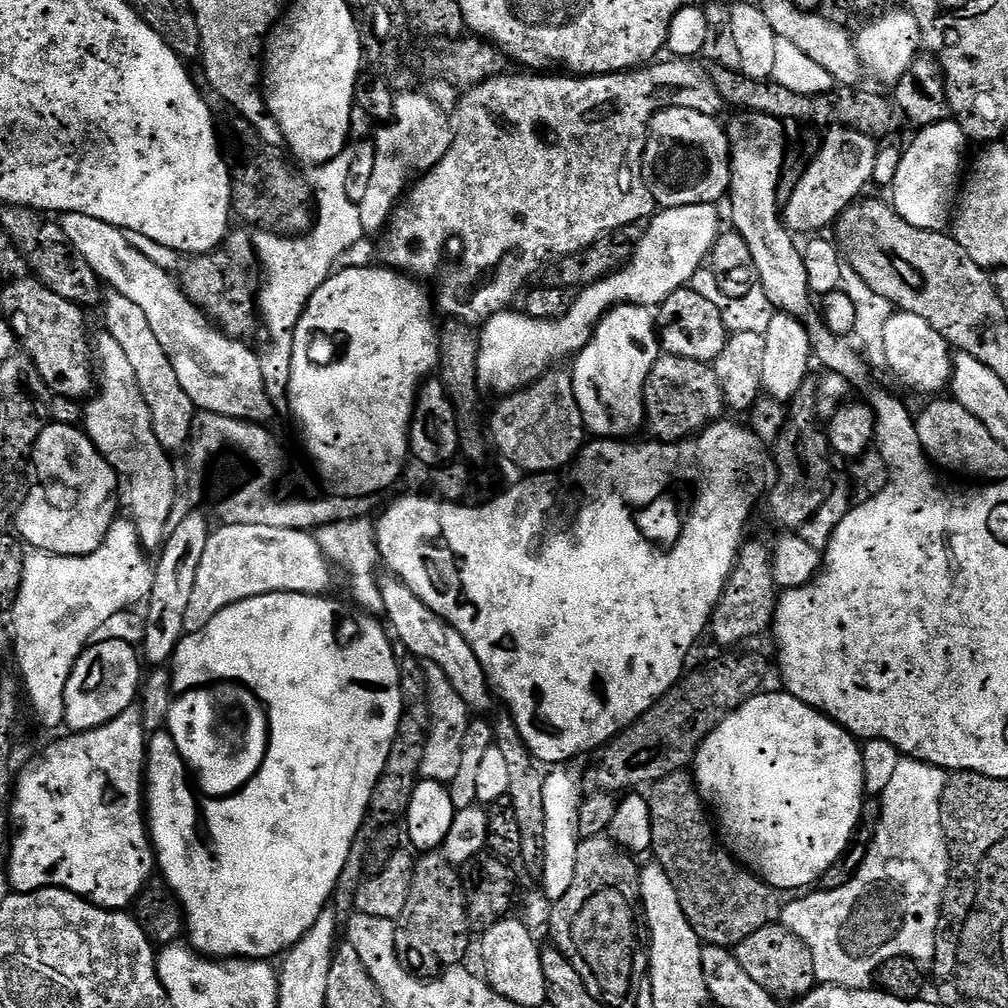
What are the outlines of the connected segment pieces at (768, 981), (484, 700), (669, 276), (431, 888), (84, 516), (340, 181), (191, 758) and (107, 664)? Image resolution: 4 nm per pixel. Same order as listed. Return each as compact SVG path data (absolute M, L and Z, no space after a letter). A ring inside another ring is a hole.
M779 922L762 926L762 930L750 934L750 938L742 938L734 951L738 962L742 962L742 970L746 970L746 974L750 974L758 986L769 988L773 993L785 992L791 998L799 998L817 987L814 958L806 942L802 942L802 938L798 938Z
M391 578L392 580L381 579L379 581L380 593L384 599L383 613L388 616L387 623L392 623L391 631L396 631L395 639L408 647L407 651L415 656L417 660L423 662L429 660L438 666L442 666L442 672L446 674L446 678L450 678L450 682L454 686L454 690L458 690L458 696L466 702L469 713L472 714L488 714L492 708L491 696L494 696L493 689L488 683L488 676L484 672L482 662L478 662L478 654L474 654L472 644L466 642L466 638L462 638L462 634L458 634L458 630L454 630L454 626L450 626L438 614L434 614L434 610L430 610L430 606L426 606L426 602L422 602L422 598L415 596L404 581L399 578Z
M702 204L680 206L677 209L665 208L657 211L647 221L646 231L642 242L638 242L632 259L620 269L619 272L611 272L606 278L591 284L589 288L579 289L578 295L573 299L568 312L557 320L535 320L525 316L523 311L509 310L494 314L479 329L480 353L478 354L478 374L485 385L488 384L499 394L511 394L521 388L528 387L534 381L540 379L545 372L549 371L559 360L575 357L592 337L603 316L611 308L618 304L643 304L645 306L659 306L664 303L674 290L691 285L696 272L705 267L712 248L722 231L720 225L720 212L716 204Z
M439 851L425 852L417 859L410 898L406 901L406 910L402 910L395 934L400 963L413 974L439 974L457 967L463 961L460 959L467 954L468 943L474 940L474 936L468 925L468 894L464 890L464 876L461 869L451 864Z
M72 424L66 425L65 428L49 427L46 434L40 437L39 444L32 451L31 467L34 469L35 483L29 487L28 496L14 521L15 531L25 545L41 552L53 552L55 556L85 556L98 550L109 526L118 516L115 496L116 484L118 488L116 472L104 461L104 457L87 435L77 425L76 428Z
M342 155L315 169L315 220L307 232L281 234L260 230L252 236L259 267L264 267L264 285L258 288L258 312L264 315L264 324L273 342L284 350L291 349L292 335L304 317L304 308L313 294L333 275L334 269L341 263L340 256L346 255L360 239L365 239L359 203L351 201L346 192L346 178L352 163L347 155Z
M196 689L181 693L176 699L174 706L169 707L164 722L188 770L199 775L200 780L204 780L204 788L208 788L208 792L229 792L232 788L236 788L236 784L243 784L244 780L251 776L252 768L256 768L256 764L259 764L260 752L264 750L266 743L264 716L260 716L260 708L252 704L252 696L244 696L244 708L248 708L248 720L252 720L252 728L248 728L244 740L240 740L236 748L231 748L232 744L228 744L228 748L216 748L216 740L220 740L214 735L214 726L217 723L208 720L208 724L204 724L204 720L200 720L204 712L208 712L208 716L212 716L212 712L215 712L214 696L209 691ZM170 716L184 716L184 724L188 724L188 732L184 732L184 728L180 728L180 724L176 724L176 720L172 720ZM232 752L236 752L236 756L232 756Z
M99 640L84 649L66 682L64 724L72 732L89 732L118 718L137 703L142 688L142 660L137 649L135 652L124 640Z

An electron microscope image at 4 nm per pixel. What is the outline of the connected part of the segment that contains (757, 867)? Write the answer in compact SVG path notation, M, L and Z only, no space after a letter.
M786 690L780 692L761 691L749 696L748 701L738 710L734 710L706 739L696 752L694 761L694 783L700 799L710 809L715 823L718 825L718 835L725 848L748 869L765 880L772 888L787 894L795 888L808 890L819 881L823 872L830 870L837 860L849 851L852 835L857 835L860 816L864 812L866 793L864 790L864 754L857 737L851 736L842 725L836 723L830 716L824 715L806 702L794 698Z

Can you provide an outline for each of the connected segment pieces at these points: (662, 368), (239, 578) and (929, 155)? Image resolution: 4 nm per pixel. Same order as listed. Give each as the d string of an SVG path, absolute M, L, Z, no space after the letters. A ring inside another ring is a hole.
M661 355L650 370L650 378L646 382L644 410L647 431L652 431L657 441L679 442L703 432L726 412L722 386L715 367L694 362L690 358Z
M220 524L206 542L206 550L202 554L202 562L198 565L198 575L194 577L194 590L190 593L190 602L184 619L185 633L197 632L214 618L226 606L234 602L242 602L246 598L254 598L262 594L275 592L297 592L311 596L323 596L332 584L334 565L328 559L322 546L312 532L288 530L282 526L234 526Z
M949 118L919 129L920 132L900 154L898 174L890 185L890 203L897 214L918 230L942 232L949 227L962 184L960 167L964 164L964 131L955 119Z

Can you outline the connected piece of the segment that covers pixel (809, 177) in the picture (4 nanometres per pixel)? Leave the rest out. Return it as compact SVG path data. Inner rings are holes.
M837 127L835 130L829 131L828 137L822 140L818 154L813 158L812 164L806 170L806 174L802 174L802 178L798 182L798 186L792 191L792 197L788 204L783 205L782 219L793 233L812 232L808 234L816 234L819 228L835 225L840 219L840 215L861 199L863 190L867 184L873 183L872 175L874 174L874 162L878 151L878 144L875 139L866 134L856 131L855 128Z

